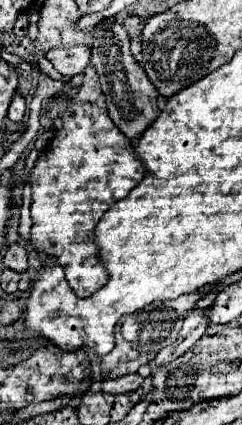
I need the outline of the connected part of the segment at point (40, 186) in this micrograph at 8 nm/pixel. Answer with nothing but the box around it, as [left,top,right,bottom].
[31,103,145,297]

